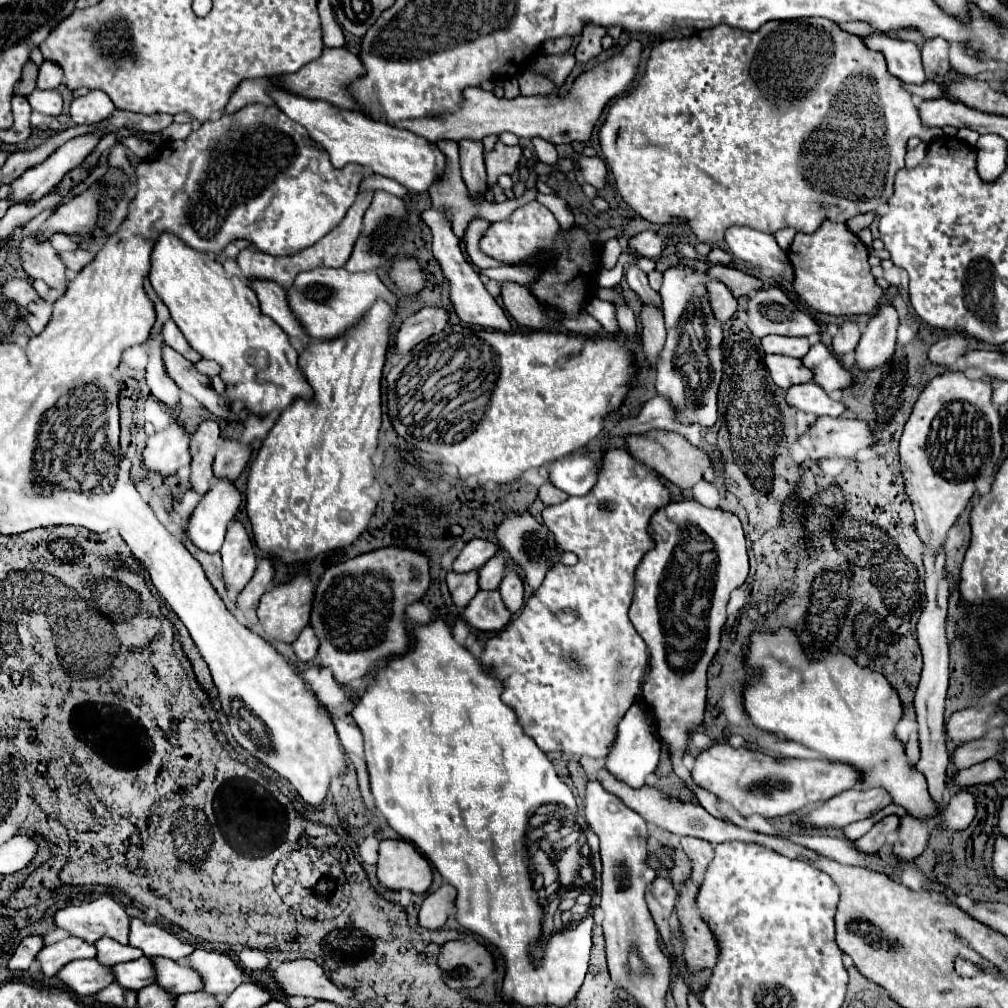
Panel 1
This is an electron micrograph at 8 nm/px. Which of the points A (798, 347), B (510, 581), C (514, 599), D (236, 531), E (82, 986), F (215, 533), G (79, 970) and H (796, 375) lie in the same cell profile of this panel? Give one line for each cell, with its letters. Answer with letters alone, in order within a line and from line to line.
A
B C
D
E G
F
H

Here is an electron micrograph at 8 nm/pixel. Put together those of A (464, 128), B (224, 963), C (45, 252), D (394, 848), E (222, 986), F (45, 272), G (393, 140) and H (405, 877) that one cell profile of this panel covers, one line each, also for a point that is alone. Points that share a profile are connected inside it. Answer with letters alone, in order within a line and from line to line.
A
B E
C F
D H
G

